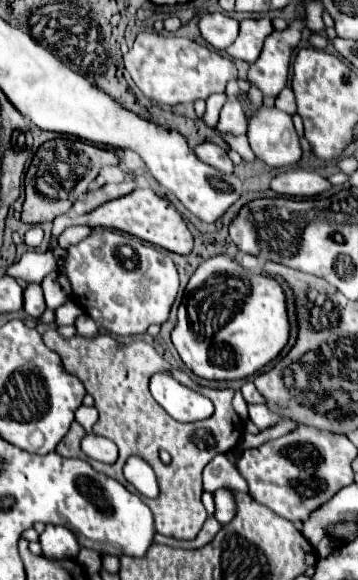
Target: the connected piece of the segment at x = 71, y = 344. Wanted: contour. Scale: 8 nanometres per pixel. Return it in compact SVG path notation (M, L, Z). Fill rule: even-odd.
M49 329L43 333L43 341L49 349L53 349L61 361L67 373L79 377L87 389L87 393L95 399L95 407L99 409L99 421L93 425L93 433L99 437L111 439L119 447L119 457L115 463L99 463L91 457L87 457L81 451L81 439L85 437L85 429L79 423L73 423L65 439L57 445L57 453L63 457L79 457L93 465L95 471L101 471L113 479L117 479L121 485L125 485L131 491L131 483L123 477L123 463L129 455L139 455L145 461L149 461L157 471L159 481L159 497L163 497L163 505L157 499L153 503L147 503L151 499L141 497L145 505L151 509L155 519L155 529L161 535L169 535L175 539L193 539L201 525L205 523L205 507L201 503L203 483L201 483L201 471L203 467L219 453L227 453L237 447L243 425L237 413L231 407L233 393L231 389L211 389L199 385L195 379L191 379L181 369L171 369L169 363L145 341L133 341L129 345L117 345L111 335L97 335L97 337L81 337L75 335L71 339L65 339L57 333L57 329ZM159 371L169 371L177 381L183 385L207 395L215 403L215 413L209 419L195 421L195 423L179 423L173 417L167 417L166 411L161 405L155 405L151 393L149 393L149 379L151 375ZM167 449L171 455L171 463L163 465L159 461L159 451Z

